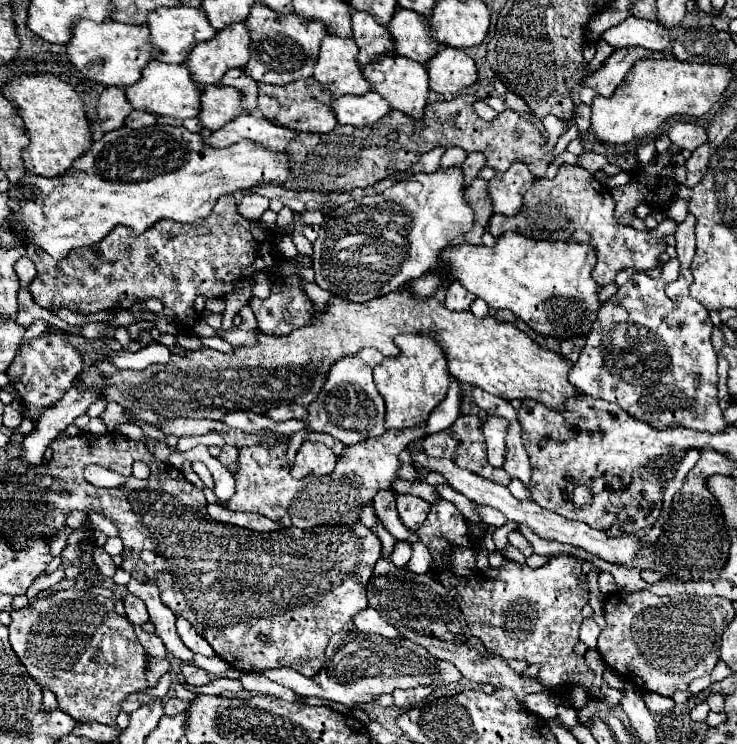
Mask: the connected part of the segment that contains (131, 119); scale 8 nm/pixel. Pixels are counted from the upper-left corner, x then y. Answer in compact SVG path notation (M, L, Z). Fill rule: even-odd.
M134 110L134 112L126 118L124 124L130 126L130 128L144 128L144 126L152 126L152 124L156 124L156 116L150 114L150 112Z

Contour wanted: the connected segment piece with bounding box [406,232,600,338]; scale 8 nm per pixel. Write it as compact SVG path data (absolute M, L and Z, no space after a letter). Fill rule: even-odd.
M504 232L492 248L470 244L446 246L442 254L438 254L436 262L440 270L432 268L426 272L426 276L406 284L414 296L432 296L438 290L438 284L450 284L458 280L490 308L512 310L538 334L550 334L558 338L588 334L600 308L600 286L592 278L596 252L588 244L548 242L526 238L516 232Z

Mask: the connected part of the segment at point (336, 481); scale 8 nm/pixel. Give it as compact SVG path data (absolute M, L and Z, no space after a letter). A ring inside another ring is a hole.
M454 380L450 384L448 396L438 404L438 408L434 408L426 424L420 424L418 428L386 430L380 438L346 446L336 462L334 472L326 476L310 476L300 480L290 476L290 466L286 460L288 436L278 436L276 444L256 444L250 448L240 448L238 470L234 472L236 492L222 504L230 510L256 512L268 516L270 520L276 520L282 526L298 526L302 530L320 524L354 524L360 520L360 510L366 508L366 504L372 504L372 498L380 490L394 490L392 482L398 478L398 470L402 468L398 454L406 450L408 444L414 444L424 436L440 432L454 424L460 414L460 396L462 390Z

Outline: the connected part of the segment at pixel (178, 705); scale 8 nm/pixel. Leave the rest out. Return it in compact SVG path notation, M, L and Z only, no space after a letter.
M172 696L172 698L168 698L168 700L164 702L164 714L166 714L166 716L176 716L176 714L184 712L184 710L188 708L188 704L190 704L190 702L182 702L182 700L178 700L176 696Z

